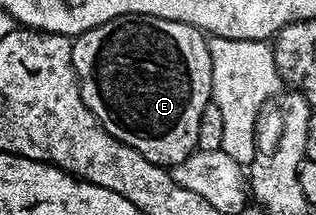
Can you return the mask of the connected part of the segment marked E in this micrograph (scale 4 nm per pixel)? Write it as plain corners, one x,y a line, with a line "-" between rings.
117,16
115,20
104,22
84,34
73,37
72,62
78,75
78,85
80,94
84,98
84,106
88,106
88,110
92,110
92,114
96,114
96,118
102,123
104,130
108,130
108,134
112,134
112,138
116,138
121,144
132,146
140,154
144,154
144,158
148,158
148,162
163,166
173,166
184,162
184,158
192,155
198,147
200,116
204,114
204,106
212,103
212,58
208,54
206,41
207,37
202,31
193,28
191,24
155,16

